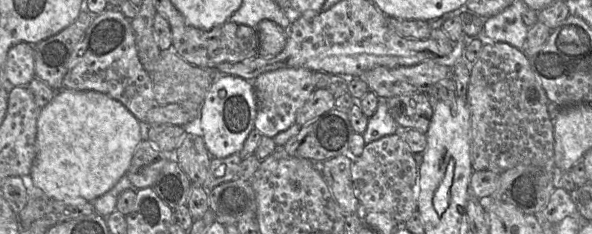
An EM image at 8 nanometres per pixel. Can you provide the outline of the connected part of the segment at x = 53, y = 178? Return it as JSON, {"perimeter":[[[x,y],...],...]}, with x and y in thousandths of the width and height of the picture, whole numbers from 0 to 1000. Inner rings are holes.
{"perimeter":[[[105,376],[69,462],[63,513],[63,662],[44,761],[84,846],[155,863],[215,739],[238,603],[236,517],[204,436],[164,389]]]}

